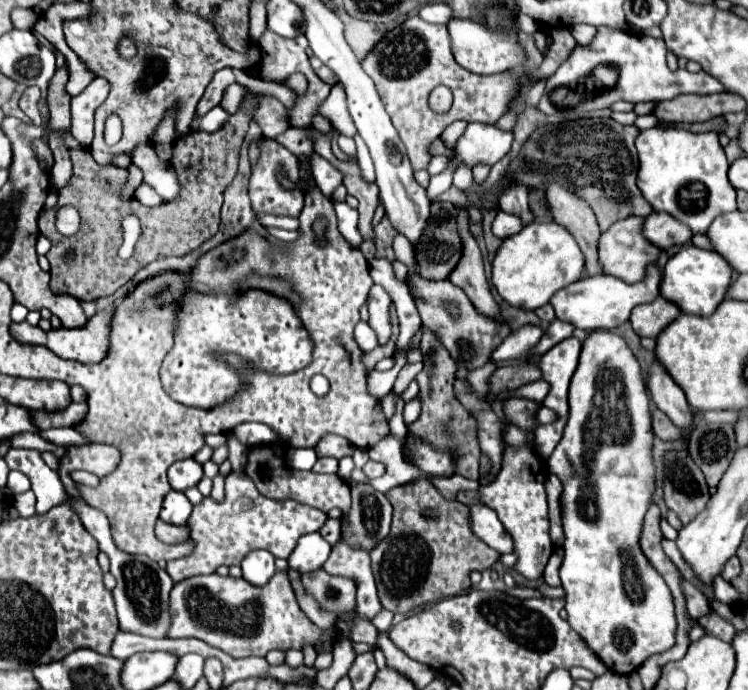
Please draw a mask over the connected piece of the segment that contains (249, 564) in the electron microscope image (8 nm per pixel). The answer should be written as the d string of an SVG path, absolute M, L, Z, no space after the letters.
M264 549L248 553L242 561L242 573L244 573L244 579L252 585L258 585L258 587L266 585L272 579L272 575L276 573L274 555L270 555Z

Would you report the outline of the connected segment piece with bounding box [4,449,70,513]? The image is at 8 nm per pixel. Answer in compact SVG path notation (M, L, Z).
M10 449L6 453L6 463L10 469L24 473L30 483L32 491L36 493L36 513L48 513L54 505L62 501L70 501L66 491L62 489L62 481L56 471L52 471L34 449Z

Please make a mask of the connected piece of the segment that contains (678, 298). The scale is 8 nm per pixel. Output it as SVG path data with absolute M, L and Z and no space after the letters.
M684 245L674 257L668 259L664 267L664 279L660 283L660 293L668 301L678 303L684 313L692 315L712 315L718 303L726 297L732 281L732 267L716 251L700 249L696 245Z

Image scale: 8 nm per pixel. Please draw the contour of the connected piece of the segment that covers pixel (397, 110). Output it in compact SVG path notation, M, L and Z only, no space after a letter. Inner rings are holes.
M418 15L416 17L410 17L406 19L402 25L398 25L396 29L388 31L378 43L376 47L364 57L362 61L362 69L368 73L368 77L374 81L376 85L376 91L392 119L392 125L396 127L402 143L406 145L408 149L408 157L410 157L410 163L412 163L412 169L414 171L420 171L420 169L426 169L432 155L430 155L430 145L434 139L438 139L442 135L442 131L454 123L454 121L466 121L466 123L472 123L472 121L482 121L482 123L496 123L510 107L510 103L518 97L518 87L522 83L532 83L532 81L544 81L548 79L566 59L568 55L574 51L574 47L578 45L576 39L570 35L568 29L550 29L550 37L554 39L550 49L548 49L548 55L544 57L540 69L534 69L534 79L518 79L516 73L512 71L506 71L506 73L498 73L498 75L476 75L476 73L470 73L466 69L462 69L456 61L454 61L454 55L450 53L450 37L446 33L446 25L432 25L432 23L426 23L424 19L420 19ZM436 85L446 85L450 87L452 95L454 95L454 105L452 109L446 113L446 115L440 115L440 113L434 113L430 107L428 107L428 95L430 91L436 87Z

